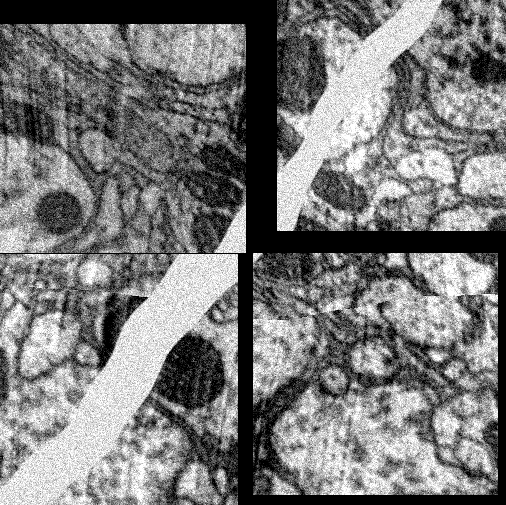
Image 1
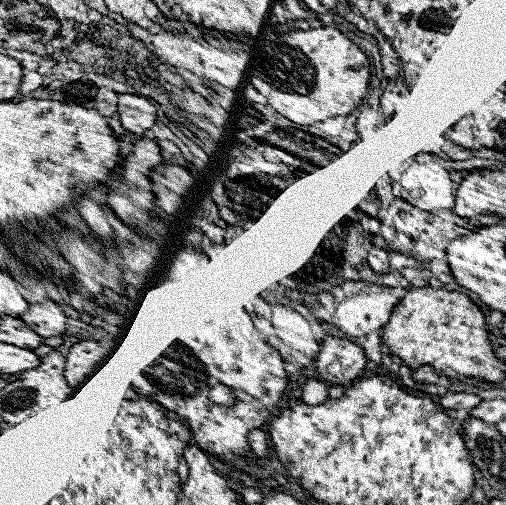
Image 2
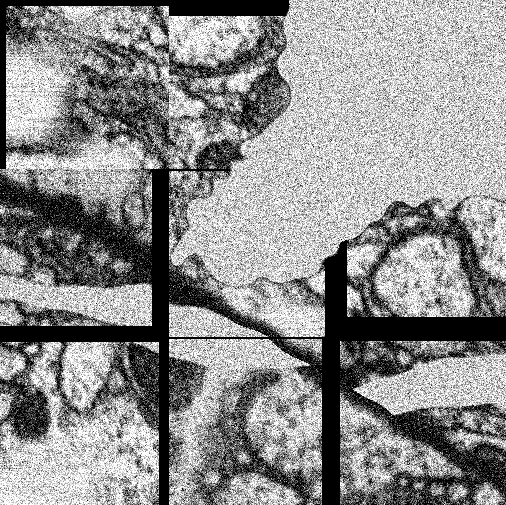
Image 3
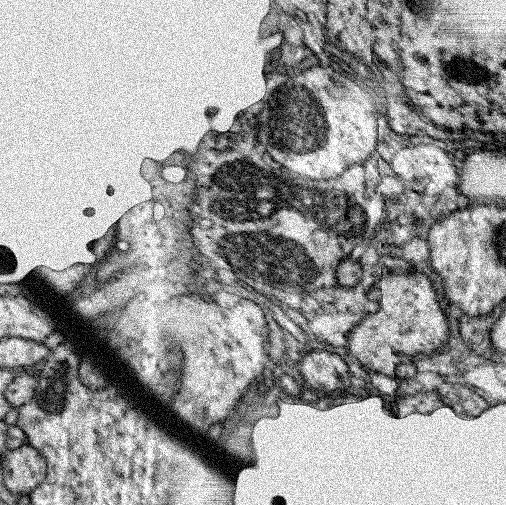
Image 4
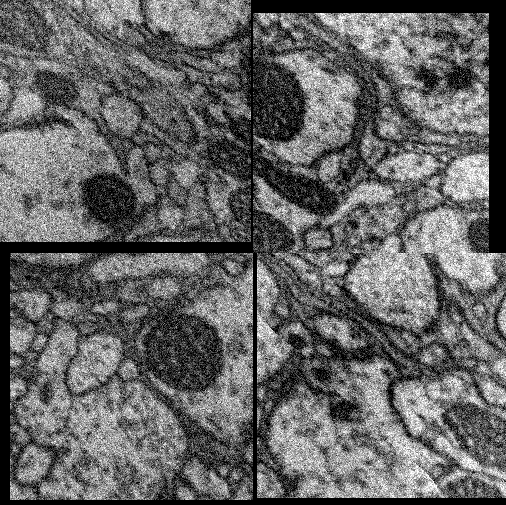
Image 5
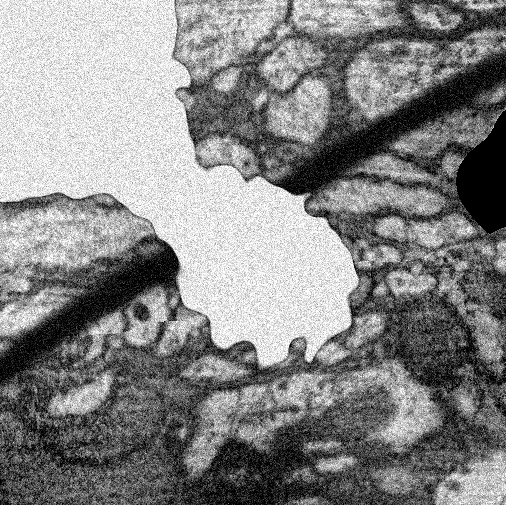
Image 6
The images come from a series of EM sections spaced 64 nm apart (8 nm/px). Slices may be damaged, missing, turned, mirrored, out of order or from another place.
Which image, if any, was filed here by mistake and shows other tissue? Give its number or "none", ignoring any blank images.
6

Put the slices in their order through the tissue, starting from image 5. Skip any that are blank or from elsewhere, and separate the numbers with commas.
5, 1, 4, 3, 2

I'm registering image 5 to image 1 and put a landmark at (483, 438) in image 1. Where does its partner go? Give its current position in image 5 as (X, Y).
(450, 419)

